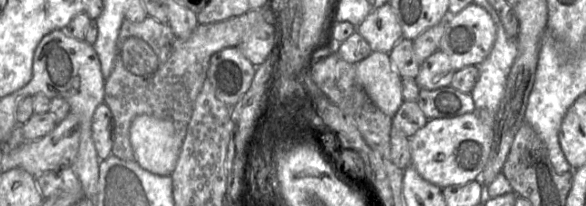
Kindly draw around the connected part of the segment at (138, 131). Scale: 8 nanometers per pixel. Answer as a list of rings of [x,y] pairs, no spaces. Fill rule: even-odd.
[[[148,115],[136,116],[130,125],[130,142],[136,162],[159,176],[171,176],[184,141],[182,124]]]

